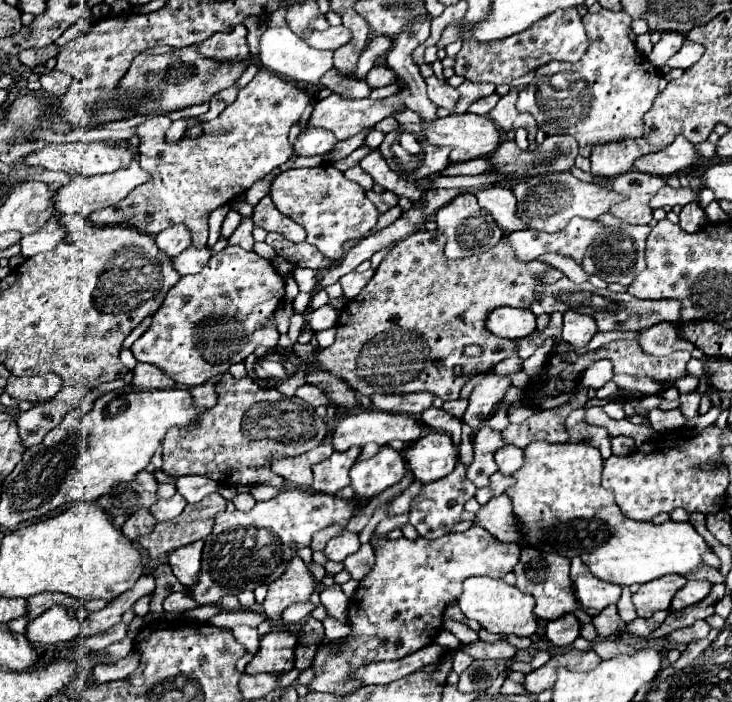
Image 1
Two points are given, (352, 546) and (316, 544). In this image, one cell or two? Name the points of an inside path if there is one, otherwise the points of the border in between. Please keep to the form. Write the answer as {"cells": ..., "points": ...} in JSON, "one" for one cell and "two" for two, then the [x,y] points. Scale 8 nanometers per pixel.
{"cells":"two","points":[[323,552],[326,548],[327,542],[329,542],[329,540],[333,539],[335,536],[341,535],[341,532],[343,532],[344,529]]}

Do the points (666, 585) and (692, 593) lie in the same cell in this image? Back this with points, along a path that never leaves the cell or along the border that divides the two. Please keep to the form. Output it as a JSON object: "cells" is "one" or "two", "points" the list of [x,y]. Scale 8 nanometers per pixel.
{"cells":"two","points":[[669,611],[671,602],[673,601],[675,594],[681,588],[684,588],[685,584],[688,581]]}

